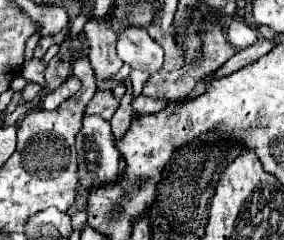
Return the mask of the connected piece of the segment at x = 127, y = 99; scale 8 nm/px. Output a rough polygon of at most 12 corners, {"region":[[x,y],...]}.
{"region":[[124,81],[126,93],[110,120],[116,140],[121,139],[135,114],[130,106],[132,83]]}

